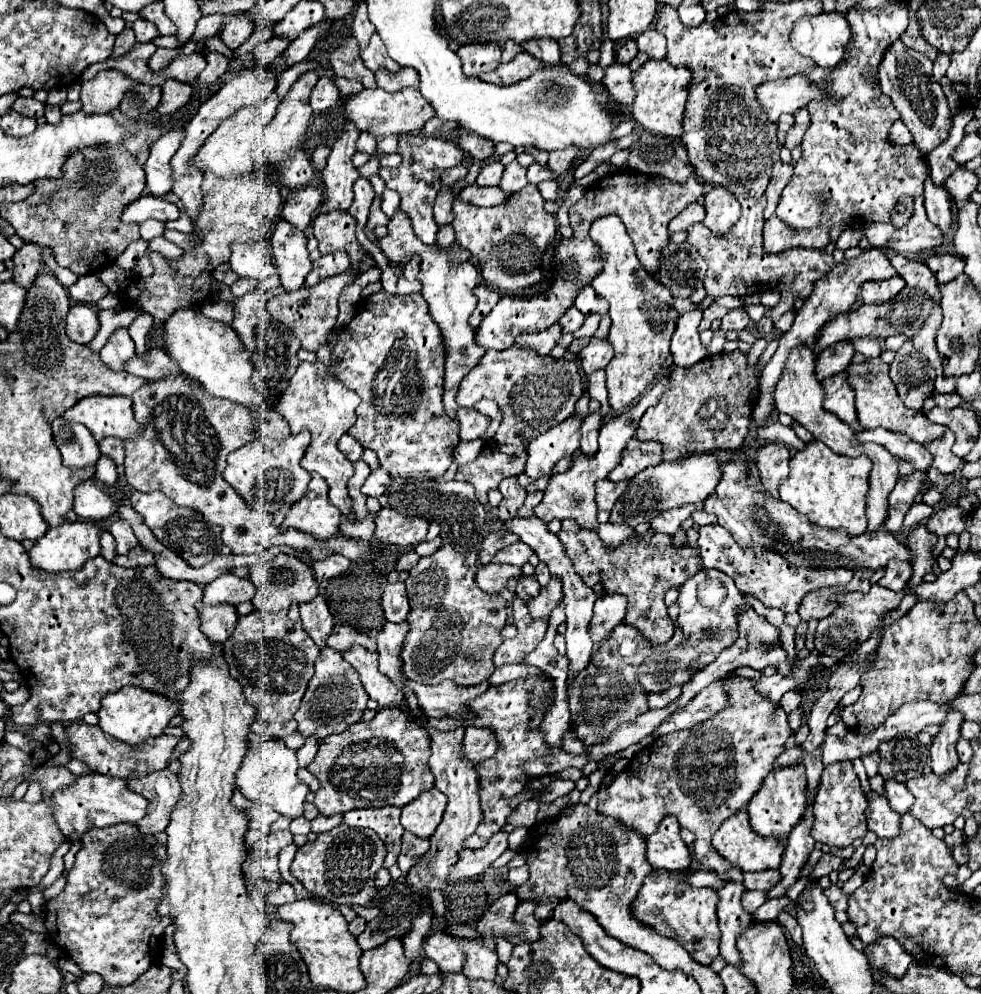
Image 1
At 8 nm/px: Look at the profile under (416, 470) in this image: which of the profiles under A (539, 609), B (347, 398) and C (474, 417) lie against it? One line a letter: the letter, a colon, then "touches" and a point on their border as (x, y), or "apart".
A: apart
B: touches (347, 388)
C: touches (459, 428)

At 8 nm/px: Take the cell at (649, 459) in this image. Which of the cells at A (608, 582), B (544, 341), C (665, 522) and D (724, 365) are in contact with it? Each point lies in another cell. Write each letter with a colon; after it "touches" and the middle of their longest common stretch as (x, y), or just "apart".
A: apart
B: apart
C: apart
D: touches (649, 441)

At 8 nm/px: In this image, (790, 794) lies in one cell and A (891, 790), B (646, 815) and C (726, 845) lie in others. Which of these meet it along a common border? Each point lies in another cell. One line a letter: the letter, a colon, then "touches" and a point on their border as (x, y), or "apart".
A: apart
B: touches (759, 787)
C: touches (756, 832)

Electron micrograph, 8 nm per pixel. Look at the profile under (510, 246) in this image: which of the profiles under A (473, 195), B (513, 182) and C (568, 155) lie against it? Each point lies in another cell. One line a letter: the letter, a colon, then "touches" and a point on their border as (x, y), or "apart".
A: touches (482, 206)
B: touches (520, 189)
C: apart

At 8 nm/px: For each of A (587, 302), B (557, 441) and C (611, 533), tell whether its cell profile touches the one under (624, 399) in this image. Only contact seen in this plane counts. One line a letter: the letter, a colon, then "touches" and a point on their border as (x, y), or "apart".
A: touches (601, 297)
B: apart
C: touches (643, 393)

